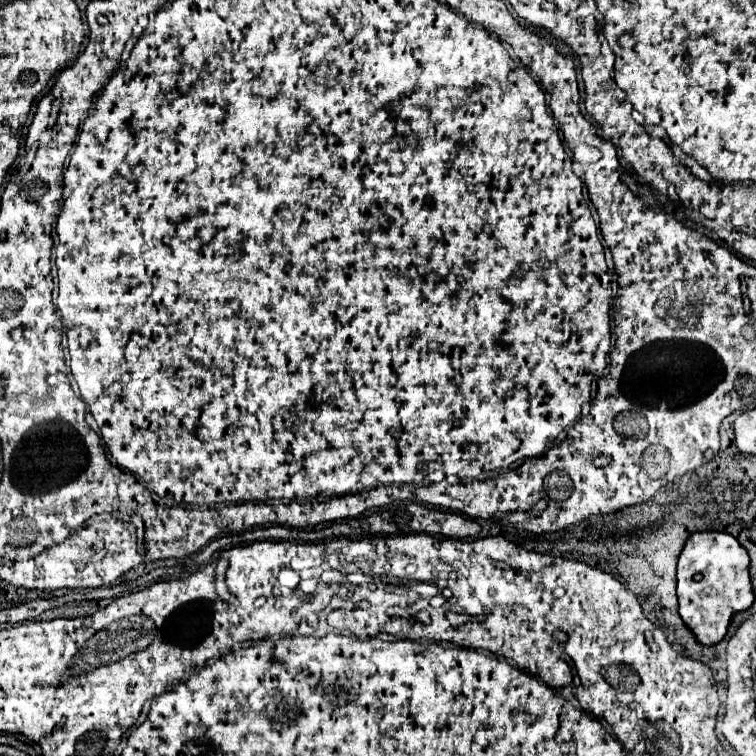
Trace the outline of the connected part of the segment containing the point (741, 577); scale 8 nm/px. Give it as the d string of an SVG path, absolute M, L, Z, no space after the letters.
M728 532L692 534L678 558L678 604L680 616L696 640L706 646L718 644L728 630L732 614L750 608L752 602L750 556L740 542Z

